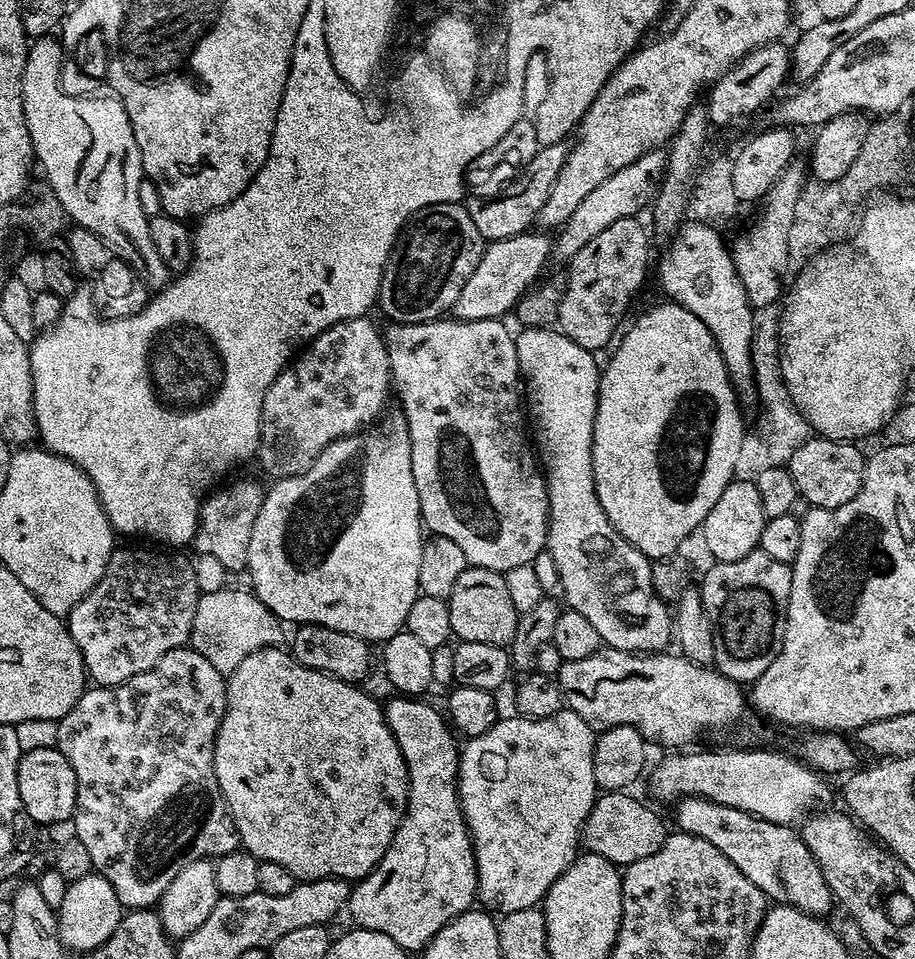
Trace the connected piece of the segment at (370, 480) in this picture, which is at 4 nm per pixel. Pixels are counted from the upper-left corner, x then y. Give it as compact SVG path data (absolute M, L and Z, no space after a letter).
M385 415L377 419L371 426L335 440L330 446L314 458L312 465L297 476L286 476L275 481L271 489L265 491L264 501L258 510L258 518L254 522L254 530L250 534L248 547L247 575L252 575L251 587L258 597L281 622L292 623L292 626L302 624L321 624L330 626L330 630L342 630L346 634L354 634L369 642L383 642L398 634L408 623L410 606L414 606L416 597L421 595L418 582L418 566L422 562L422 546L426 536L422 531L420 518L420 503L418 502L418 486L414 486L414 470L412 469L412 447L408 437L408 423L403 415Z

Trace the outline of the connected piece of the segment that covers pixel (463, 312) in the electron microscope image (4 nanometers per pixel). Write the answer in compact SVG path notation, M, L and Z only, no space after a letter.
M529 230L514 238L493 240L487 245L462 294L458 294L454 309L458 320L499 320L515 309L521 296L541 277L544 263L553 255L554 240L540 230Z

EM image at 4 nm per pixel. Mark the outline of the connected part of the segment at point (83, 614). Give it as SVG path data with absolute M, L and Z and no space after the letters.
M123 546L117 547L115 551L113 551L112 557L110 558L110 562L106 566L106 574L102 574L102 578L97 582L96 585L92 587L90 590L90 594L86 594L80 602L78 602L78 606L74 606L74 610L68 613L66 617L66 623L68 625L68 632L74 638L74 642L78 646L78 650L82 654L82 658L84 659L84 670L87 676L87 679L91 681L93 685L96 686L111 686L113 684L121 684L122 682L126 682L130 678L134 678L138 674L142 674L146 670L150 670L153 668L158 662L158 658L162 658L162 654L166 654L170 650L174 650L175 648L185 647L192 639L192 623L194 622L194 610L198 610L198 602L200 601L200 597L202 595L202 587L200 588L200 584L196 581L196 572L192 569L192 564L187 560L186 557L180 556L184 554L177 554L172 550L156 550L160 552L151 552L148 548L123 548Z

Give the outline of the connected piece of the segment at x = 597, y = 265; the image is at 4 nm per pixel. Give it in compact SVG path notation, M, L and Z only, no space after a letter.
M627 216L606 226L598 238L590 238L590 242L586 242L586 246L582 246L582 250L567 261L568 281L560 307L558 328L587 352L599 353L599 348L613 343L620 319L627 314L636 291L643 286L644 275L647 272L649 275L648 236L640 222Z

